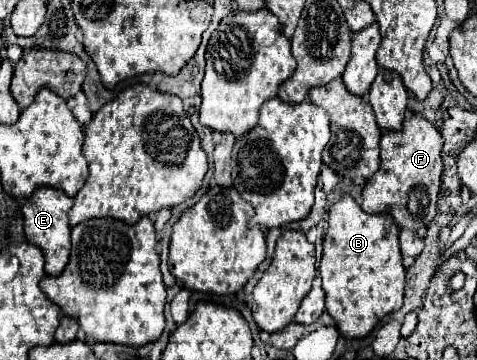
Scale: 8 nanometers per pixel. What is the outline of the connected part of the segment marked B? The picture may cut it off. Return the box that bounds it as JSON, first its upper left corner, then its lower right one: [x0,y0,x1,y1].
[319,194,405,338]

